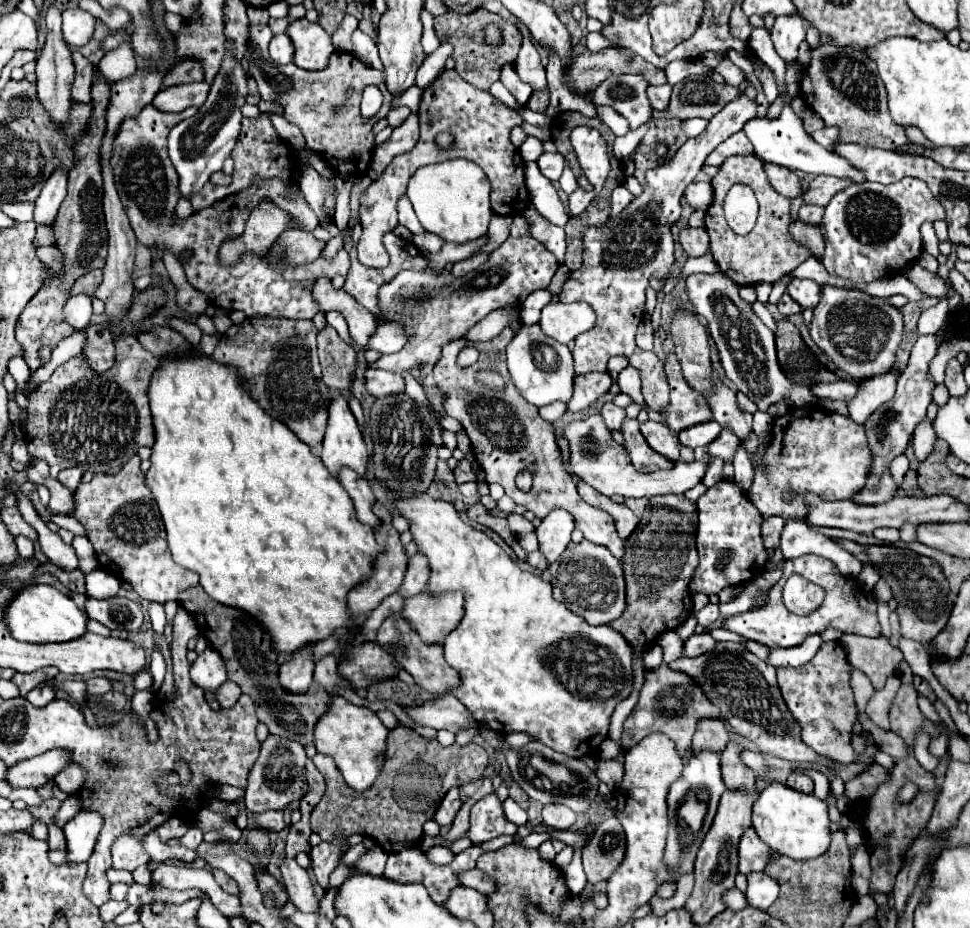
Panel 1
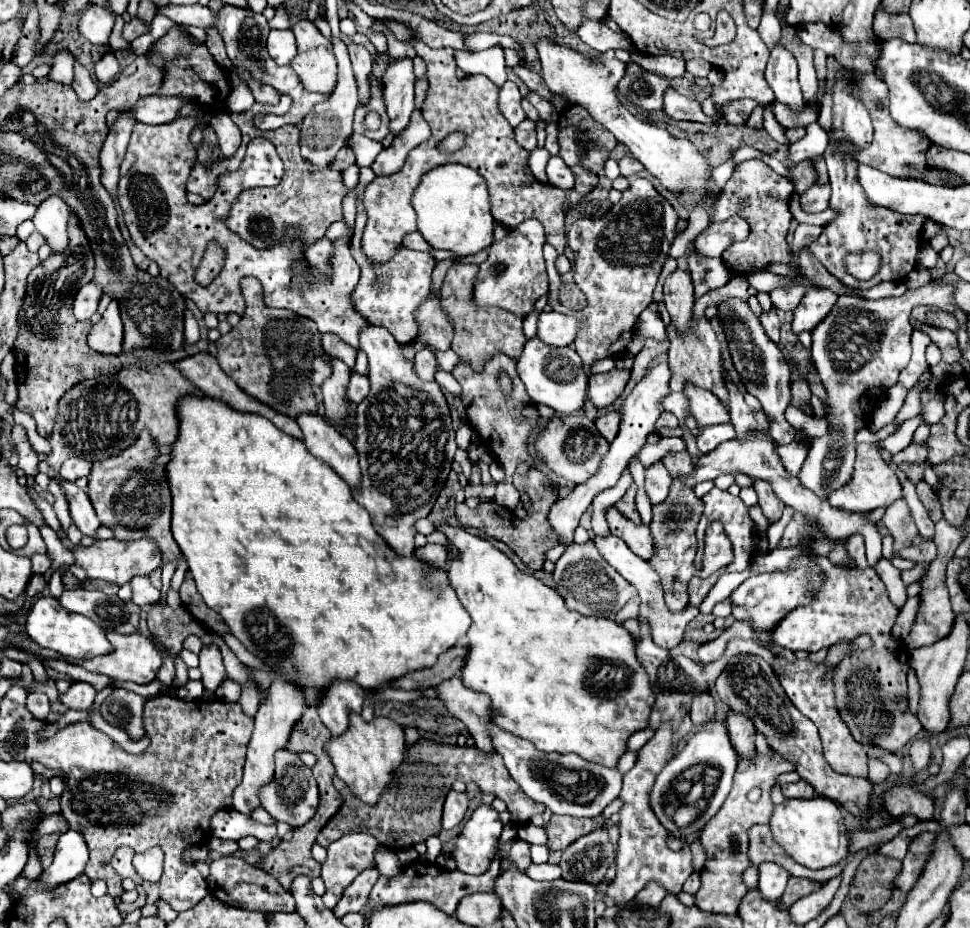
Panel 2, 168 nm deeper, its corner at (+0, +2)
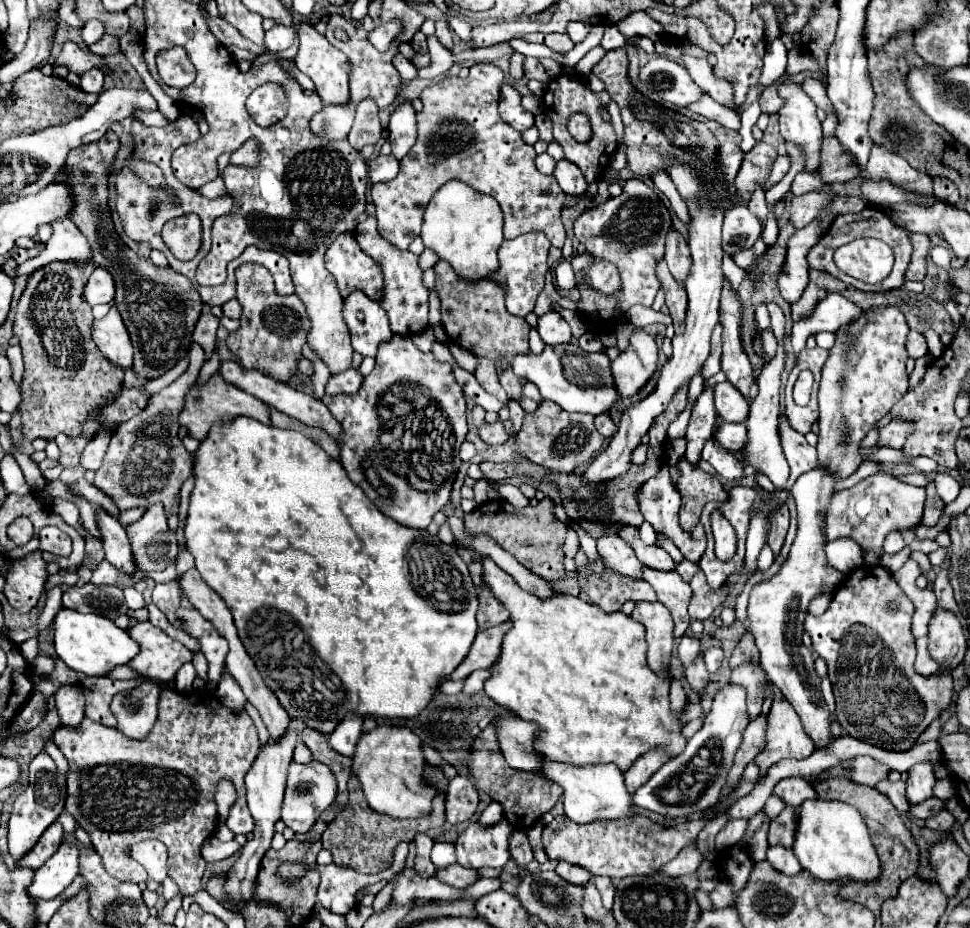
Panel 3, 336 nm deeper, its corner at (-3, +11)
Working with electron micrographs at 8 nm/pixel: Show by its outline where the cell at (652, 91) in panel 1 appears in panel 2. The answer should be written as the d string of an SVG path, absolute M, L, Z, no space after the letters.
M666 90L666 98L664 98L664 114L668 114L672 120L694 120L694 122L714 122L712 118L708 118L702 108L700 102L694 98L686 98L680 96L676 90Z

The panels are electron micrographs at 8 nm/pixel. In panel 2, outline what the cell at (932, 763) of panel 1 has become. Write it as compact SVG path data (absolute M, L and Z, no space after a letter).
M914 670L908 672L908 700L911 711L917 715L920 702L920 685L916 680L916 676L914 676Z

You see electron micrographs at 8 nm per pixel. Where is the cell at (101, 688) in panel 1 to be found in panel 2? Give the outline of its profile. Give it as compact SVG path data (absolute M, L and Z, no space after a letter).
M74 682L72 688L60 696L62 704L66 704L68 708L74 708L74 710L86 710L92 706L94 702L94 696L96 696L96 688L88 682Z

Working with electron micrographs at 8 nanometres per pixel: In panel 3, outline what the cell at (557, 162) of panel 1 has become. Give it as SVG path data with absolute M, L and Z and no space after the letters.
M561 159L555 167L555 179L559 183L559 187L573 197L581 197L587 193L587 181L581 173L581 169L577 169L577 165L571 165L571 161Z

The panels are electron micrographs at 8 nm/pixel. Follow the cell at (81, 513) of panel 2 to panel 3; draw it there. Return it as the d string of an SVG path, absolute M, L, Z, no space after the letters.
M99 509L97 513L97 521L99 521L99 529L103 535L103 549L105 549L105 559L115 565L119 571L127 573L127 575L135 575L139 569L133 561L133 549L131 549L131 541L125 533L125 529L121 527L121 523L113 517L109 517L103 509Z

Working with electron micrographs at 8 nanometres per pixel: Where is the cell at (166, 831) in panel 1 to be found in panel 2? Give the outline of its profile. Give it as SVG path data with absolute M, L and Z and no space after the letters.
M154 846L154 848L146 850L146 856L142 856L142 854L134 856L134 868L144 880L158 882L162 876L162 860L164 860L162 848Z

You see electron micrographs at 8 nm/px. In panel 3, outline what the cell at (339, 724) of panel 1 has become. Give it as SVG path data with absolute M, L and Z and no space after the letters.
M381 725L361 735L353 757L353 773L361 781L367 803L373 811L393 819L417 819L431 813L431 801L437 789L425 781L425 767L421 739L405 727Z

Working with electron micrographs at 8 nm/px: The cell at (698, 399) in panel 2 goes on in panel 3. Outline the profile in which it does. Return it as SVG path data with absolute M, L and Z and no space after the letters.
M729 381L715 387L715 407L717 415L729 423L743 423L749 415L749 401Z

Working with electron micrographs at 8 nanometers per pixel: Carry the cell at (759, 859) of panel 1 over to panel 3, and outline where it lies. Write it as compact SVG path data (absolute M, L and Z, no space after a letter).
M785 807L779 817L771 821L769 827L769 845L793 845L793 833L797 831L797 811Z

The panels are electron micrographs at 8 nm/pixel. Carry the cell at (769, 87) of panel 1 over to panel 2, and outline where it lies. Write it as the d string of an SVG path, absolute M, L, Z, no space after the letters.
M770 104L764 106L764 130L766 130L766 132L768 132L776 142L788 146L788 140L784 138L784 130L782 130L782 126L776 122L776 118L770 114L768 108L770 108Z

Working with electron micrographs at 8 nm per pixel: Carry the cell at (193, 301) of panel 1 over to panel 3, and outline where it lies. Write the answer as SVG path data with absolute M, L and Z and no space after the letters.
M193 343L189 357L189 369L179 379L175 379L163 391L155 393L145 405L145 411L125 421L125 425L117 427L109 443L109 451L103 459L103 465L95 473L95 485L109 497L113 497L119 509L123 511L131 507L149 509L151 505L161 501L165 505L167 515L171 515L175 495L193 471L193 455L183 447L183 441L179 439L181 423L177 421L177 417L185 407L185 397L203 367L203 349Z

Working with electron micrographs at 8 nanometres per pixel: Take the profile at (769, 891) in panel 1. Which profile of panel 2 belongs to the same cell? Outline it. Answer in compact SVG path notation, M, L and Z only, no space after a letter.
M764 862L760 864L760 882L758 882L758 890L762 894L762 898L766 900L778 900L786 888L790 874L786 870L782 870L778 864L774 862Z

